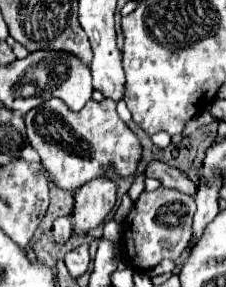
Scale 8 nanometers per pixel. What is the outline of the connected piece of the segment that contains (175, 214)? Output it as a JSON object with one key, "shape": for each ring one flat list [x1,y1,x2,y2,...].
{"shape":[[160,187,152,193,142,191,124,221,124,249,130,265,138,271,146,271,156,267,162,259,178,261,184,249,188,247,194,213,196,213,194,199,176,189]]}

